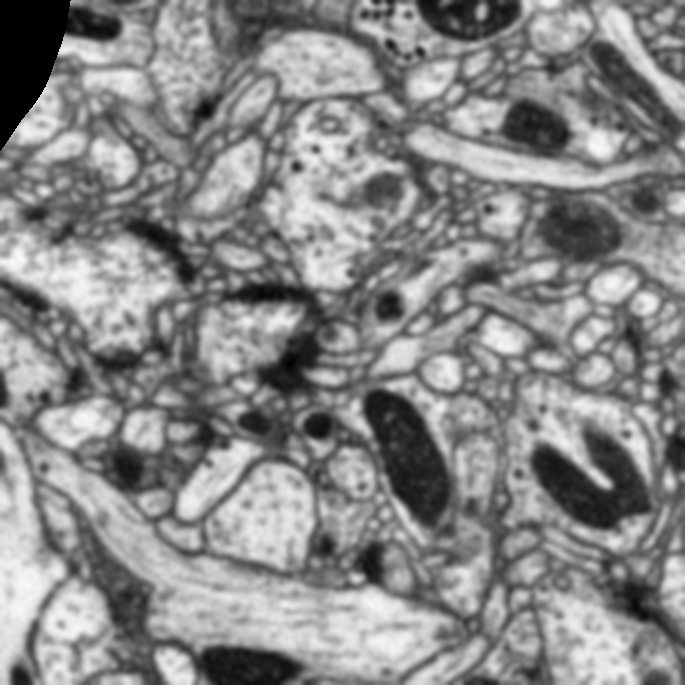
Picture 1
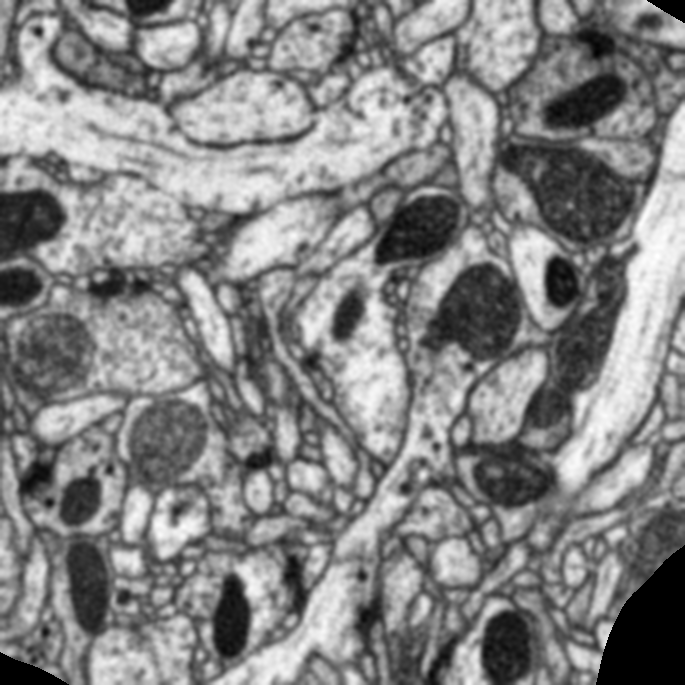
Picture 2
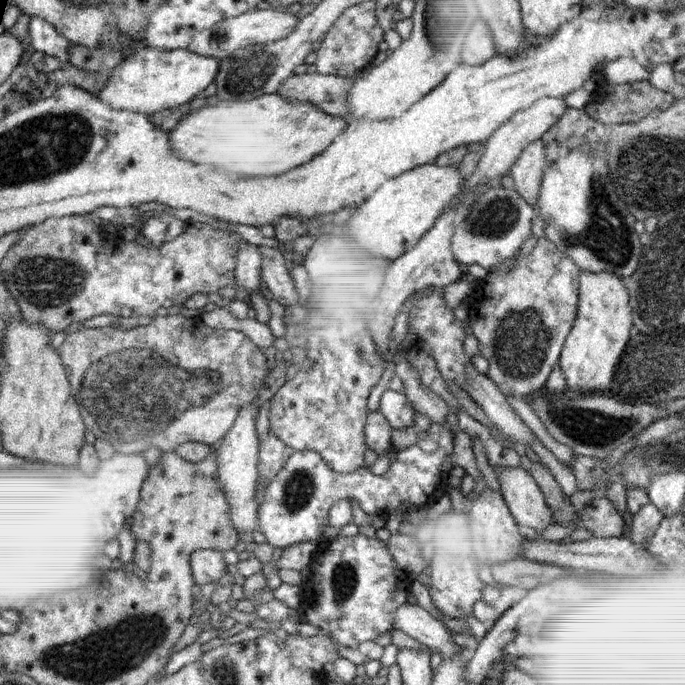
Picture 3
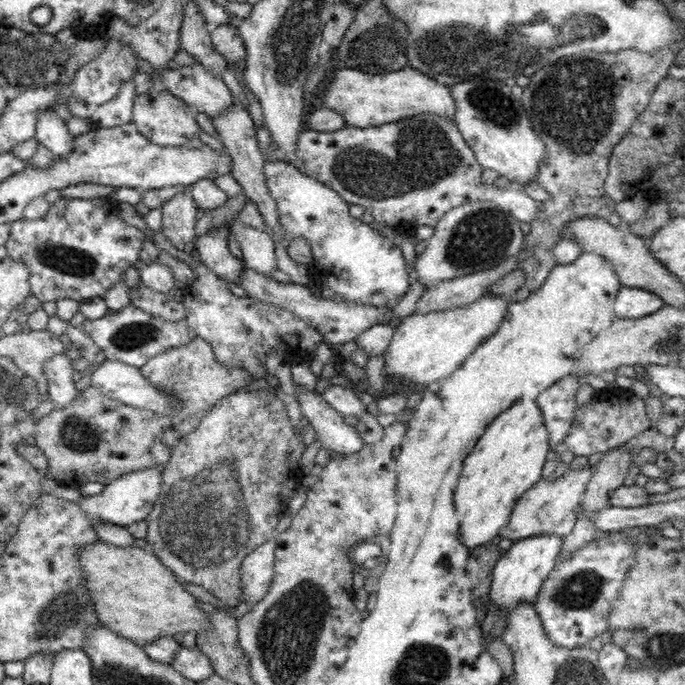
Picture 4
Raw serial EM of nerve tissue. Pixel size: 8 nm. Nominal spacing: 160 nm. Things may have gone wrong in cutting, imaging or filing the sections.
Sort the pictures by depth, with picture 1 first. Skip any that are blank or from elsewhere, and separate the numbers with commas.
1, 3, 4, 2

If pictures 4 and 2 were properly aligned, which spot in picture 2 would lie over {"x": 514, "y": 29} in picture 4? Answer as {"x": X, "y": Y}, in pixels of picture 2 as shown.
{"x": 631, "y": 285}

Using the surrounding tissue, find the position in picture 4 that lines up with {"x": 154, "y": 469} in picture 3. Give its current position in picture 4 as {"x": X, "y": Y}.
{"x": 140, "y": 477}

